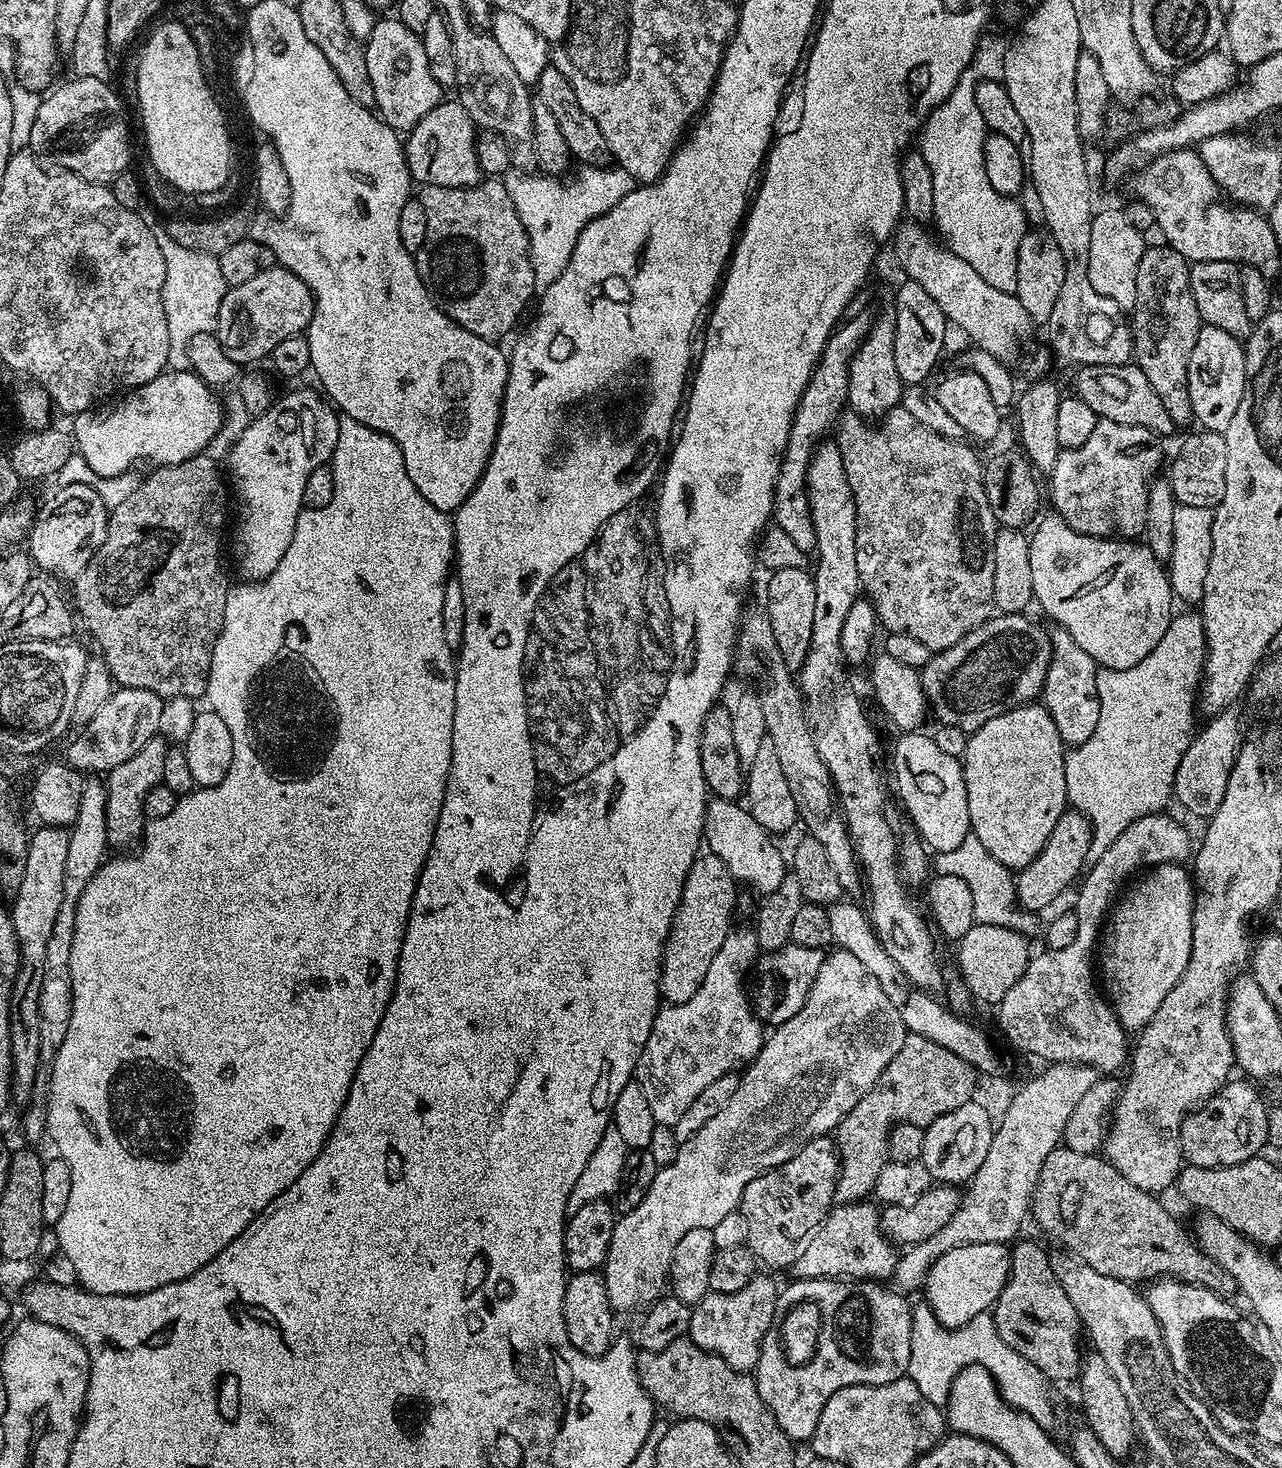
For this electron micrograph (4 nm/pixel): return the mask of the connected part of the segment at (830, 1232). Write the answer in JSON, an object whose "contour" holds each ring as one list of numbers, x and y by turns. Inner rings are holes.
{"contour":[[867,1199,854,1204,837,1203,813,1232,806,1250,794,1262,790,1272,797,1280,879,1280,896,1275,898,1248,884,1235,880,1225,881,1209],[897,1251,897,1252,896,1252],[888,1276,888,1277,887,1277]]}

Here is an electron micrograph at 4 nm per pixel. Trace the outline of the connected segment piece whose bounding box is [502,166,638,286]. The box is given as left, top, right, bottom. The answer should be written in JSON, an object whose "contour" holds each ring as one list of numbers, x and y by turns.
{"contour":[[580,166,575,169,572,184,563,184,563,179,549,174,528,176,524,170,509,170,502,179,506,194,514,202,514,210,528,231,528,253,532,255,532,269,537,285,553,284,566,270,570,254,578,242,578,234,595,216,606,214,626,194,638,187,638,181,619,166]]}

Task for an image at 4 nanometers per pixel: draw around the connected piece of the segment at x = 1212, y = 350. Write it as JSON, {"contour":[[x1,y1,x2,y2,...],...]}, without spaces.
{"contour":[[1218,326,1201,327,1188,359,1188,389,1195,423,1200,423,1201,429,1224,433,1234,410,1238,410,1238,402,1242,402,1245,386,1244,344,1226,330,1218,330]]}

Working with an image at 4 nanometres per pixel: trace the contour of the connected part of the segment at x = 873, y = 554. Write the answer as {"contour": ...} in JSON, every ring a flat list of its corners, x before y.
{"contour":[[895,407,883,417,877,428,871,428,865,417,860,414,844,414,838,421,838,431,835,433,835,443,840,445,842,462,844,463,844,479,850,482,850,490,856,503,856,557,858,558,858,574,860,587,876,607,876,614,881,625,885,624,888,632,910,634,910,638,918,638,918,642,926,642,926,646,938,653,943,648,954,646,970,630,985,624,993,615,994,605,994,538,998,531,994,510,986,500,987,492,984,485,984,464,976,457,971,443,964,444,963,439,951,440,942,434,936,434,911,414,906,414,902,407]]}

